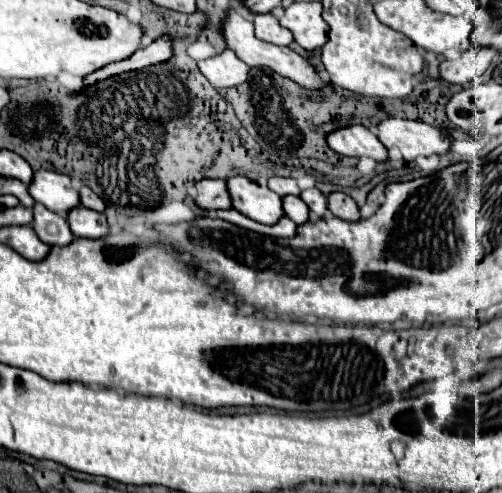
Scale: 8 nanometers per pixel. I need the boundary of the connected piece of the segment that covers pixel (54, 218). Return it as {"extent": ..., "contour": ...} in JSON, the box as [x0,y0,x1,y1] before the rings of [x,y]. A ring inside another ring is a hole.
{"extent":[31,204,73,246],"contour":[[[41,204],[33,206],[33,214],[35,214],[35,220],[33,220],[31,226],[33,226],[35,234],[45,244],[49,244],[49,246],[67,246],[73,240],[73,232],[69,228],[67,218],[47,210]]]}

